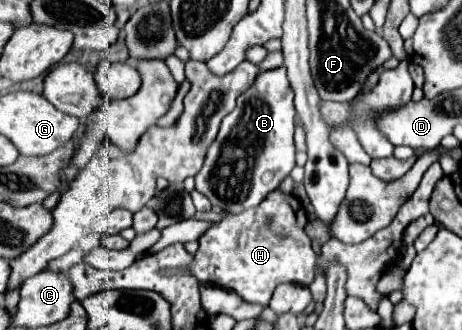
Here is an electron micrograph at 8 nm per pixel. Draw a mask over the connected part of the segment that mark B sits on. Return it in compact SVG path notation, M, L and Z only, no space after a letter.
M281 66L275 70L261 72L251 84L251 88L247 88L237 98L235 110L223 120L217 140L207 150L203 168L195 176L195 190L207 196L213 206L219 206L221 210L227 210L233 214L239 214L247 208L255 208L259 202L267 198L269 192L279 188L279 184L289 176L289 172L295 166L293 120L295 120L295 108L293 108L291 84L287 80L287 70Z

